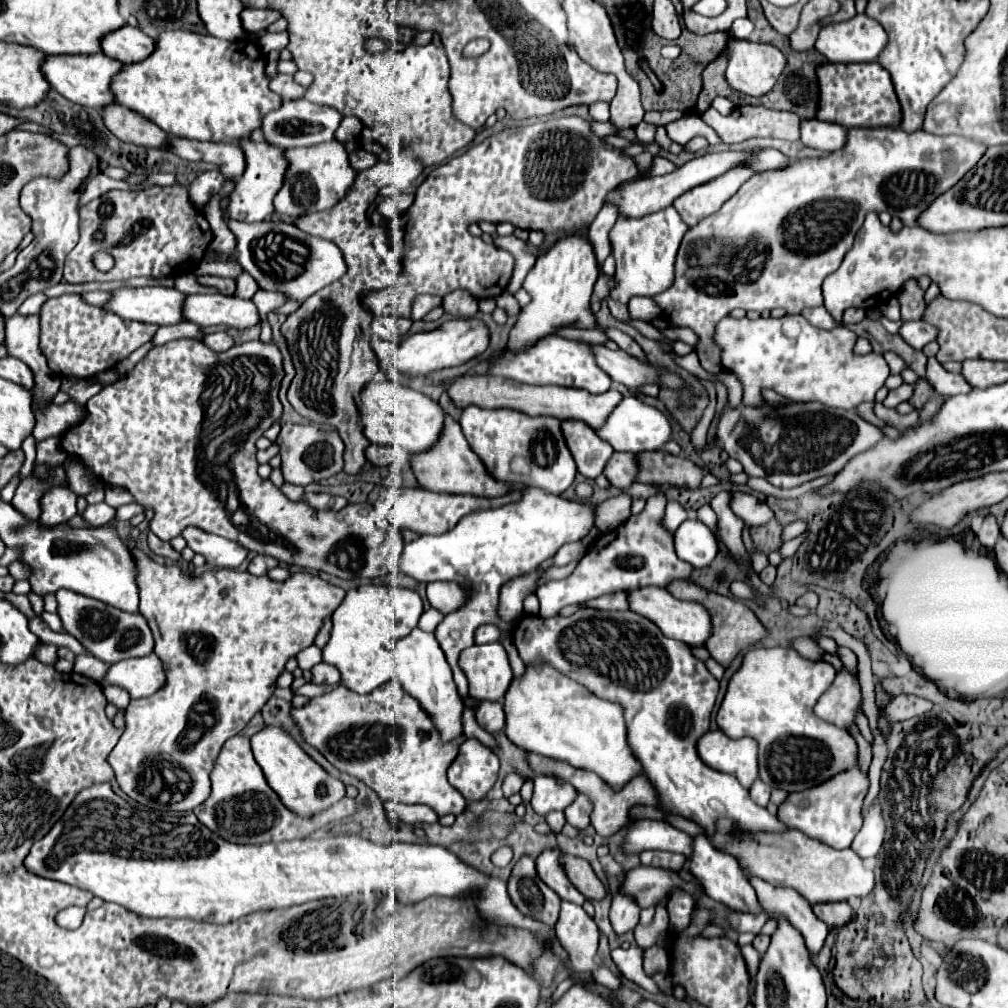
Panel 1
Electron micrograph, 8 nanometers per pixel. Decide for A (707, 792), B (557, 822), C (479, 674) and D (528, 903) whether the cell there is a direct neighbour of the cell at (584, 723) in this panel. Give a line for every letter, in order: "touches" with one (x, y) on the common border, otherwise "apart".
A: touches (598, 698)
B: apart
C: touches (506, 690)
D: apart

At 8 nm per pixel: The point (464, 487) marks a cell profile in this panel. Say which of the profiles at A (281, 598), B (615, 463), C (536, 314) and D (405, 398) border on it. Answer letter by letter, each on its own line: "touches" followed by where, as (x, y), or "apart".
A: apart
B: apart
C: apart
D: touches (438, 437)

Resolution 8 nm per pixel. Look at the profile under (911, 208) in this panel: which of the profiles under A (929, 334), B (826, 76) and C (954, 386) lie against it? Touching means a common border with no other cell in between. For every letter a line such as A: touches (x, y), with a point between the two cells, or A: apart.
A: apart
B: touches (873, 127)
C: apart

